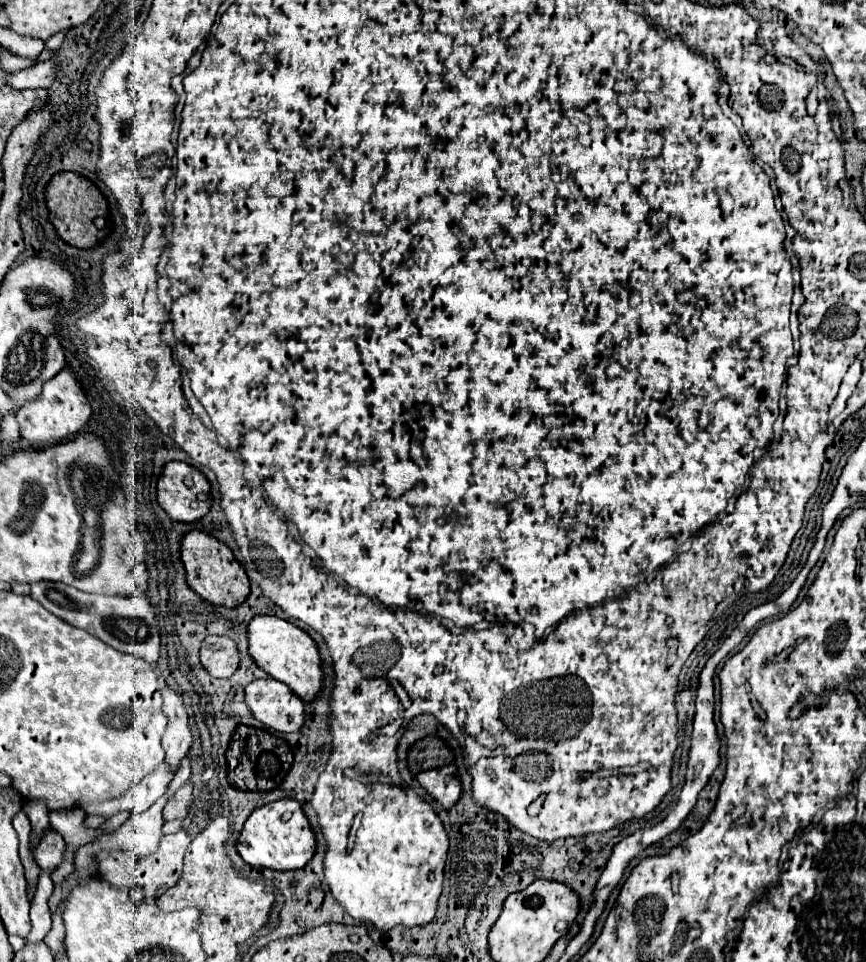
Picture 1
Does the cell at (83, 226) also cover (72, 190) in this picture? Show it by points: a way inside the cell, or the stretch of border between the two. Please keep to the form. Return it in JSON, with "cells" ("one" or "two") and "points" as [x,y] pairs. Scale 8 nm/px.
{"cells":"one","points":[[80,217]]}

